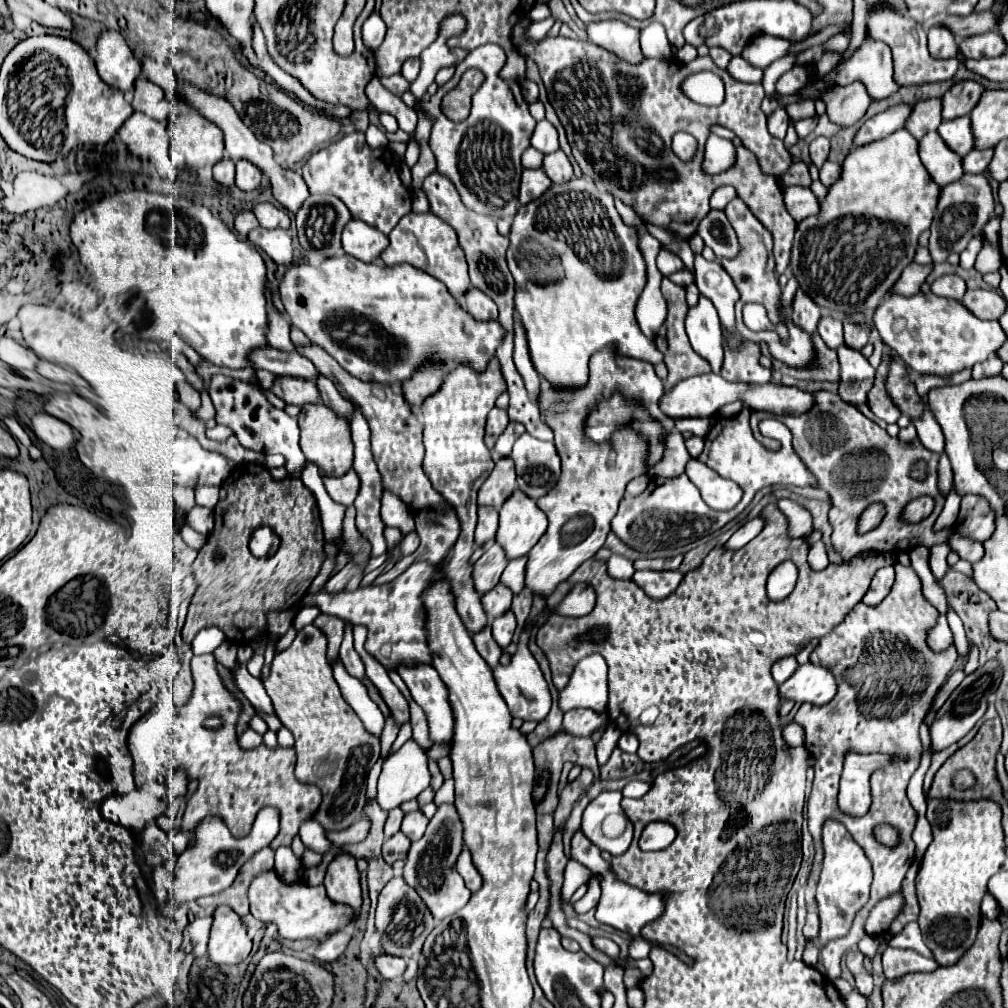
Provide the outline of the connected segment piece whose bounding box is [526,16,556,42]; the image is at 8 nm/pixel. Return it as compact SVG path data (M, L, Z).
M550 16L550 18L542 20L542 22L532 22L528 26L528 30L526 30L526 38L530 38L532 42L540 42L546 36L546 32L554 26L554 22L556 22L554 16Z

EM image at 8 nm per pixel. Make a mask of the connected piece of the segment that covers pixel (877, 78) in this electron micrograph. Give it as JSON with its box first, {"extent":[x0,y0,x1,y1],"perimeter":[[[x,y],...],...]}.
{"extent":[822,38,900,100],"perimeter":[[[864,38],[862,46],[856,48],[850,58],[842,60],[832,72],[822,76],[822,80],[832,86],[862,82],[872,100],[884,100],[900,90],[892,74],[894,68],[888,44]]]}

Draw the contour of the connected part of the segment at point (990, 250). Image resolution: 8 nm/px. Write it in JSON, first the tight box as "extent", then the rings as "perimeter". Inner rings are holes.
{"extent":[976,244,1002,274],"perimeter":[[[984,244],[984,248],[980,250],[978,258],[976,258],[976,270],[980,274],[986,274],[986,272],[996,272],[998,268],[1002,266],[1002,260],[1000,260],[1000,250],[998,246],[994,244]]]}

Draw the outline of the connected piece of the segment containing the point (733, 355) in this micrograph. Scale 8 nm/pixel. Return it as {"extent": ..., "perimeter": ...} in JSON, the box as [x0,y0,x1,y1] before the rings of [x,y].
{"extent":[722,340,770,384],"perimeter":[[[744,340],[736,352],[724,352],[722,378],[728,382],[744,382],[744,384],[764,384],[770,382],[770,370],[758,364],[760,346]]]}

